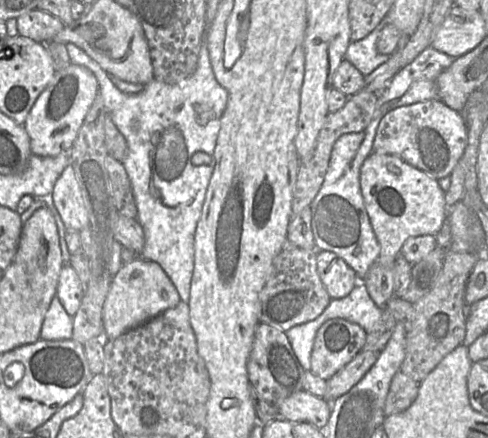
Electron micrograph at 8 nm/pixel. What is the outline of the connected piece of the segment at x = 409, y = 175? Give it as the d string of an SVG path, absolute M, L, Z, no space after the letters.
M371 153L361 166L360 187L367 214L380 245L377 263L382 266L394 265L408 238L435 236L447 218L445 191L438 180L395 155Z

